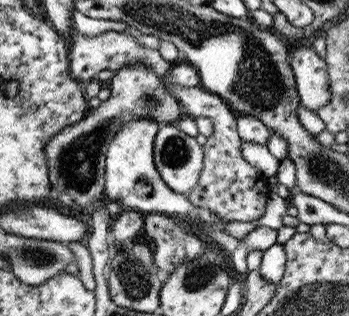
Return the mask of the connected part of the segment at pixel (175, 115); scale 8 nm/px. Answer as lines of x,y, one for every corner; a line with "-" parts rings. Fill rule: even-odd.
129,63
120,67
109,81
108,91
109,98
103,101
95,109
88,109
82,121
75,123
73,126
59,131
49,142
45,143
43,152
47,158
47,177
49,180
50,190
53,190
55,198
61,204
68,206
69,209
86,207
96,200
103,200
102,190
105,182
105,154
107,146
112,141
112,136
122,123
130,119
151,119
160,125
174,124
179,119
185,117
181,114
178,101
165,89
161,78
144,65
144,63

